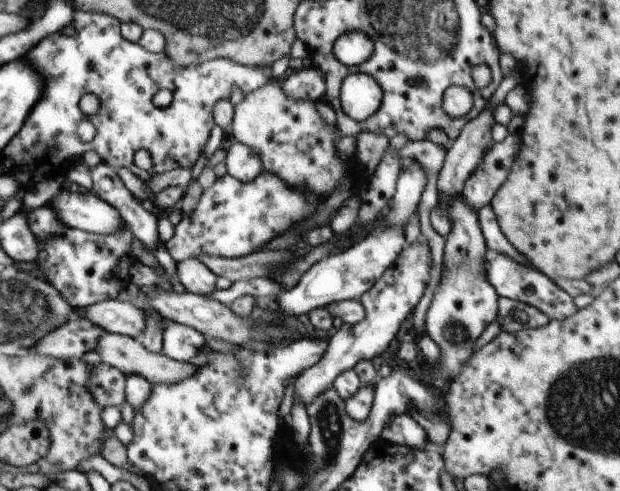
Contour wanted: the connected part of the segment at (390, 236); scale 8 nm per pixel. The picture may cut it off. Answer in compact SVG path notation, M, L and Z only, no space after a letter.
M411 160L401 172L396 184L396 191L391 199L384 221L379 223L361 242L318 260L311 265L292 288L278 296L278 308L285 316L301 316L312 310L327 307L331 303L359 298L381 278L381 275L394 264L394 260L404 249L405 226L409 218L417 212L424 186L427 183L424 168L417 161Z

